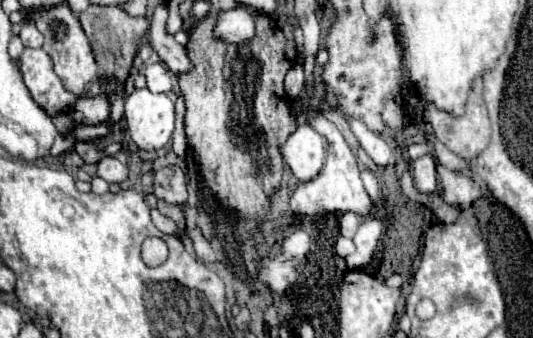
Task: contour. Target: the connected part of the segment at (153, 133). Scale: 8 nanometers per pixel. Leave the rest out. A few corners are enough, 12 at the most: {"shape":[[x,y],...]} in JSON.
{"shape":[[134,90],[126,122],[140,150],[162,150],[174,132],[168,94]]}

